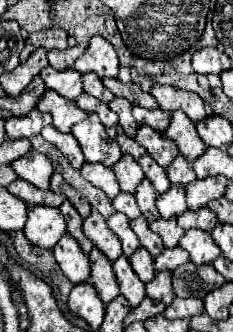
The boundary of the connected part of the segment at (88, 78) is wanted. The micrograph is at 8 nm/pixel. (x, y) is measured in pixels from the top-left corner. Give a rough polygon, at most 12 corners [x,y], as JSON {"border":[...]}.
{"border":[[84,74],[84,92],[100,98],[102,80],[94,74]]}

